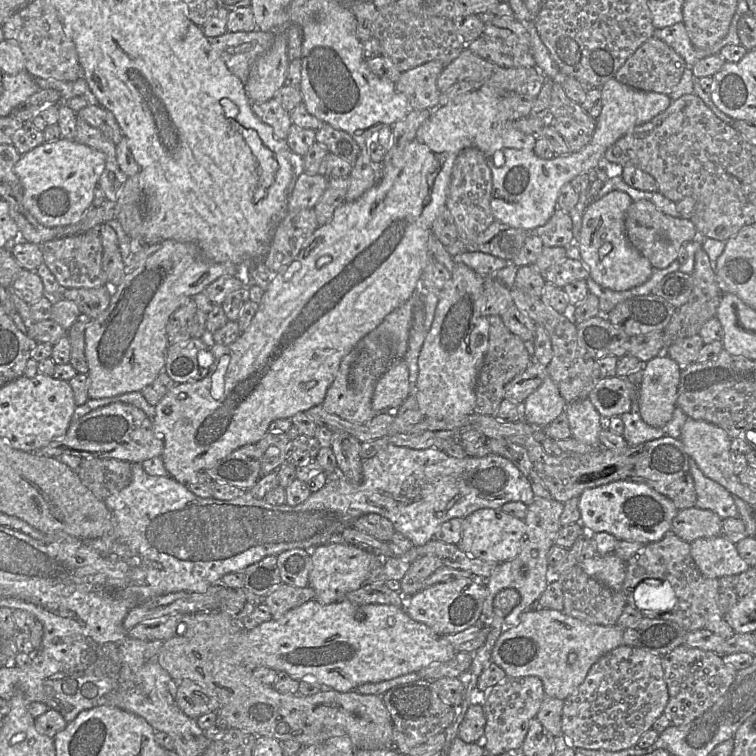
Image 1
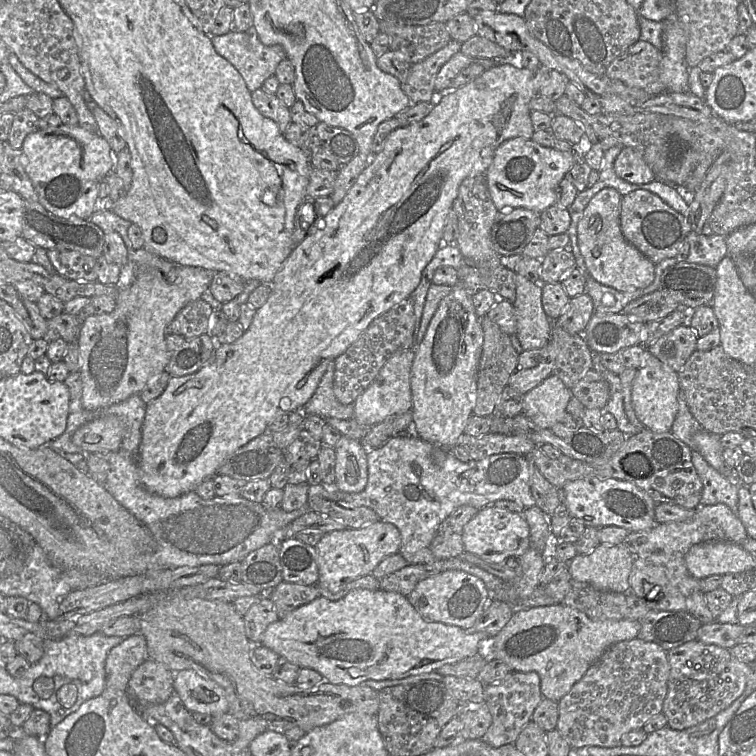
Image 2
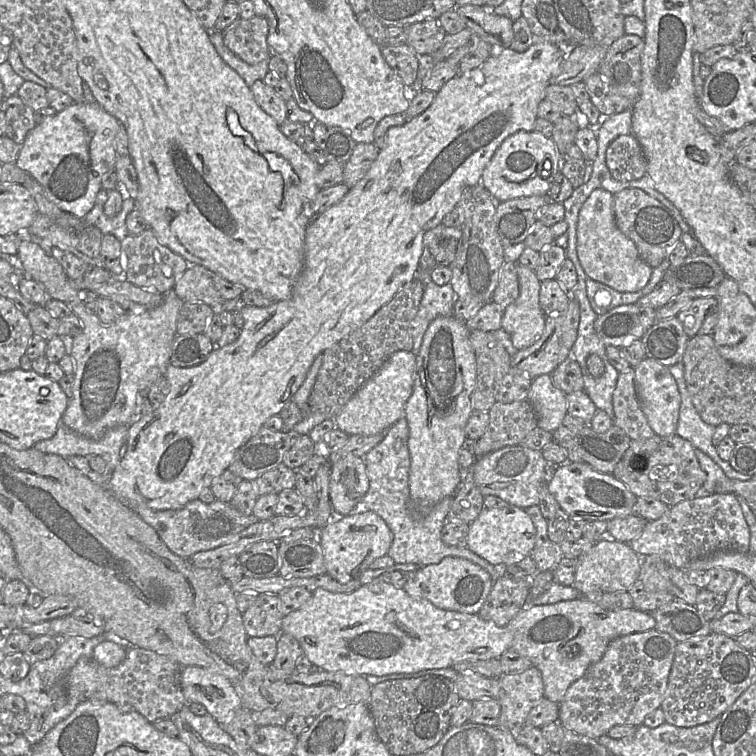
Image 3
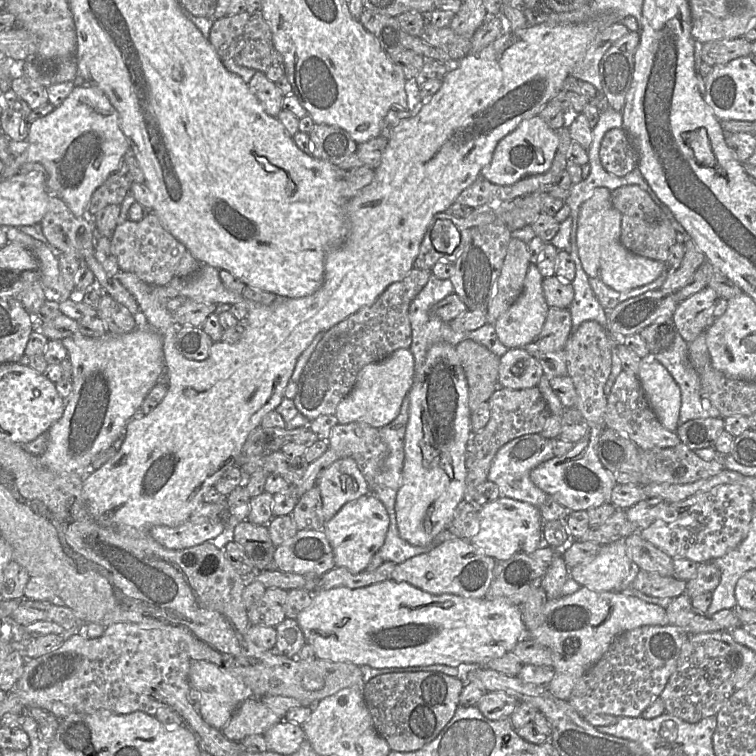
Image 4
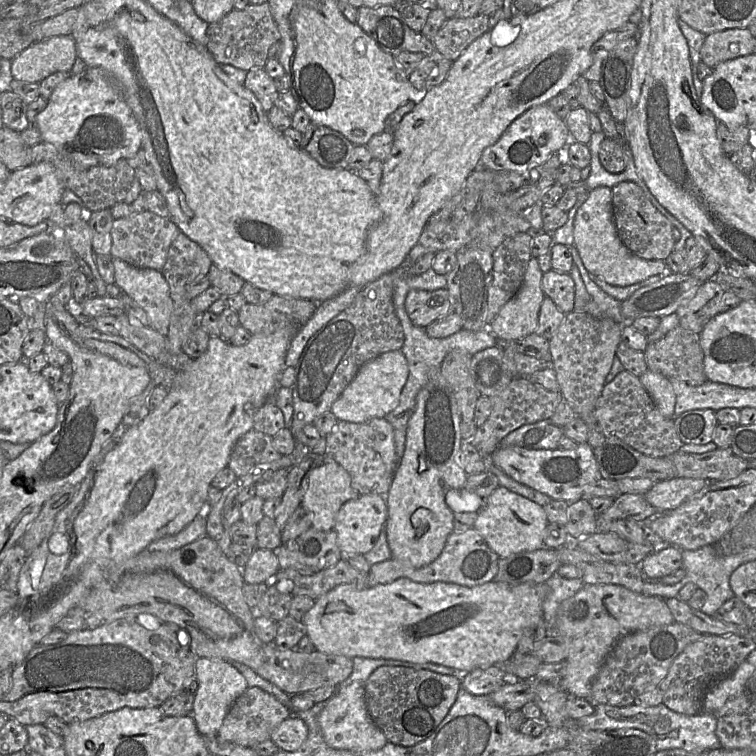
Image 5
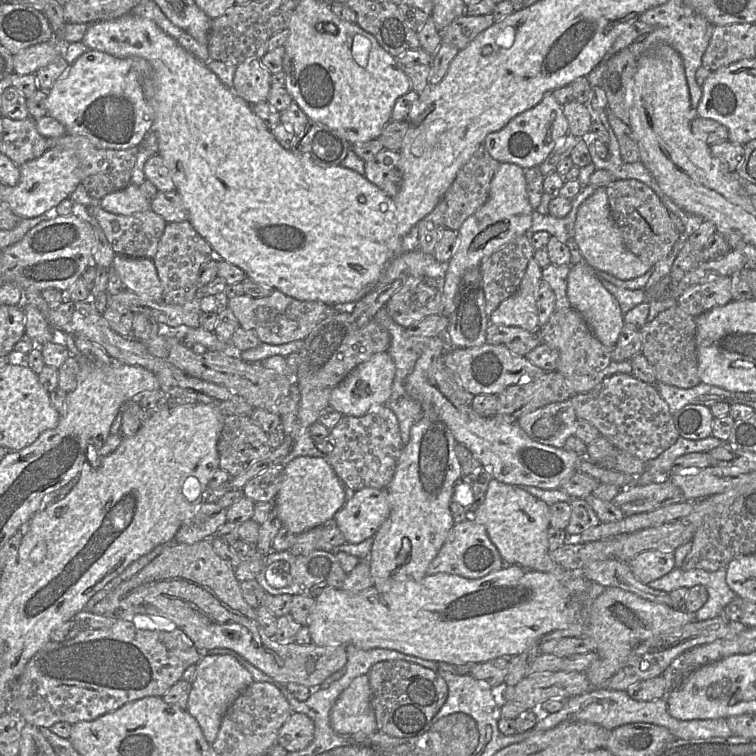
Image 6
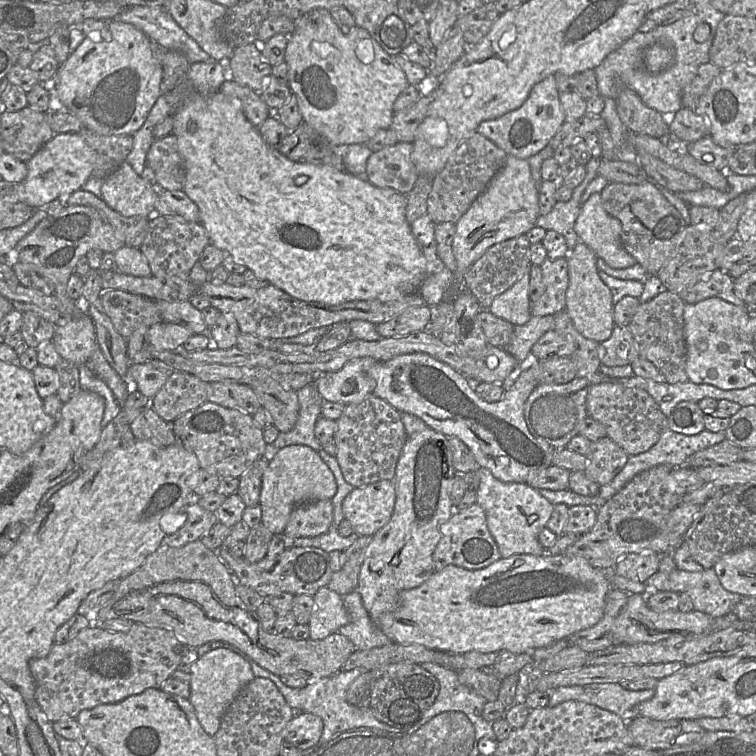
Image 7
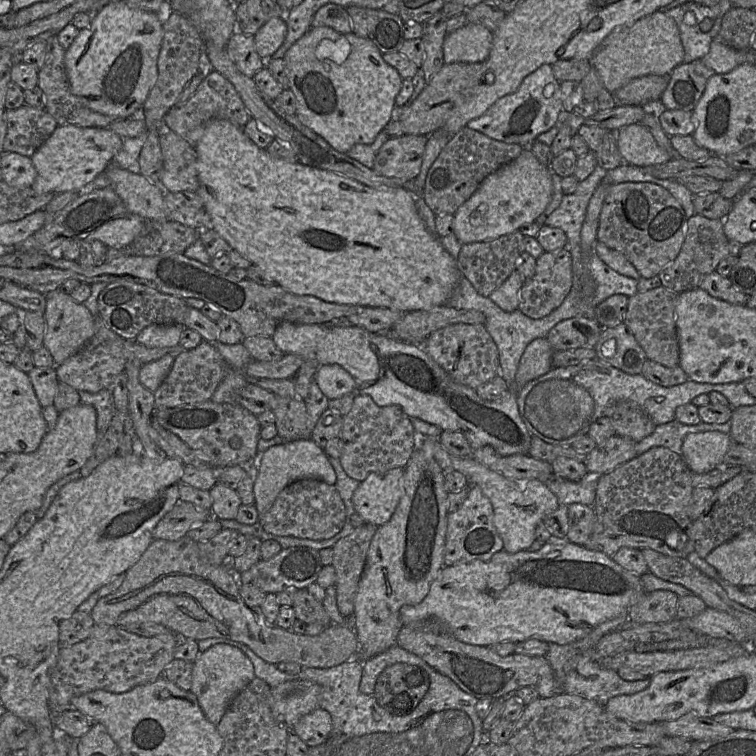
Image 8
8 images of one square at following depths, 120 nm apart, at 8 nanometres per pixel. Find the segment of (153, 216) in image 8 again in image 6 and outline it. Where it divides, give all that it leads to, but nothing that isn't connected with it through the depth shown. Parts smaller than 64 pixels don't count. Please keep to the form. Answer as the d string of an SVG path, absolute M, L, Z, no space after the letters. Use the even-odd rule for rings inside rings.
M130 183L124 189L112 192L100 200L107 212L130 216L150 209L151 200L142 193L140 186Z

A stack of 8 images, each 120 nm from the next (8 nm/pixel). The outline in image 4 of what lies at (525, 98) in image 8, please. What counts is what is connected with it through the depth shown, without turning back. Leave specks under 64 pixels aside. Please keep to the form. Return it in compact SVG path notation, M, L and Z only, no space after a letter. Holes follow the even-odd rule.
M539 116L523 120L515 130L497 144L492 159L480 175L497 185L512 185L520 179L545 173L552 165L558 147L558 132L551 129Z

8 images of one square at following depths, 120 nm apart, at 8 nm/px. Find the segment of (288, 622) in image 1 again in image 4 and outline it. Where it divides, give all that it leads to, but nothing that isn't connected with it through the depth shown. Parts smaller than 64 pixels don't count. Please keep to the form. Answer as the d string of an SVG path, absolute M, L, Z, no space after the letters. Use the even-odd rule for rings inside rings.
M386 580L361 588L342 586L317 590L312 603L296 621L315 656L333 662L350 662L373 668L405 668L441 664L458 669L484 667L495 658L511 652L525 635L521 607L505 598L465 598L453 594L433 595L407 582Z

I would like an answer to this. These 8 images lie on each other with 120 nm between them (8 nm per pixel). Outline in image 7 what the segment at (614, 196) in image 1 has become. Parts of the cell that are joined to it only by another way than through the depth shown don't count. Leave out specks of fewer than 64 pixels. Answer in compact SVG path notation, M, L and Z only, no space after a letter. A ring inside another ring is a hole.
M600 193L592 194L582 205L574 229L579 240L585 243L597 257L602 258L610 267L623 269L637 263L622 245L621 222L604 209Z

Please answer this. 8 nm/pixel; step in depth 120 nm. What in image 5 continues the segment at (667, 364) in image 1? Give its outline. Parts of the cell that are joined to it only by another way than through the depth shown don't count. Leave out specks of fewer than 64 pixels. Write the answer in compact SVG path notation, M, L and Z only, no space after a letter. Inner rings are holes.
M649 369L639 379L660 413L666 418L676 418L674 417L676 395L670 380Z

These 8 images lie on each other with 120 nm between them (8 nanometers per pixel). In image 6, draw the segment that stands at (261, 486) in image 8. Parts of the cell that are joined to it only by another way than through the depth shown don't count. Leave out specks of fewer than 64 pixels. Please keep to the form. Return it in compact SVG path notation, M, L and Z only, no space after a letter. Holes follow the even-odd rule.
M299 456L284 467L281 487L274 499L274 508L282 527L298 535L333 519L346 503L345 495L343 482L325 459Z

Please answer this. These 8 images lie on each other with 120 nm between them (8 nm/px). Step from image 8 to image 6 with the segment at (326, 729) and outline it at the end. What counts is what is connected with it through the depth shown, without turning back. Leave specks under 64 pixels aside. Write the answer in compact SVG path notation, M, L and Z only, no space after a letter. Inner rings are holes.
M293 712L278 732L278 744L288 752L305 749L314 739L315 726L303 713Z

